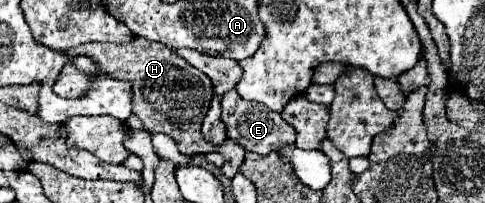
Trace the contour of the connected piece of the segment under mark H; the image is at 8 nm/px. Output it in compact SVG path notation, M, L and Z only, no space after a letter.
M134 36L124 46L110 42L86 42L68 50L68 54L86 54L92 60L96 58L104 74L120 80L130 80L134 92L132 114L136 114L144 122L148 132L164 132L172 136L182 154L220 152L226 158L221 171L228 178L234 178L234 174L240 170L246 154L242 146L236 146L232 138L226 138L222 146L212 146L212 142L204 142L204 136L200 132L202 120L214 94L212 80L204 76L202 70L196 70L194 66L184 62L184 58L166 48L162 42L152 42L140 36Z

